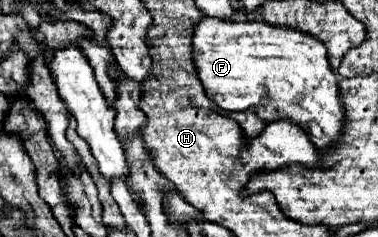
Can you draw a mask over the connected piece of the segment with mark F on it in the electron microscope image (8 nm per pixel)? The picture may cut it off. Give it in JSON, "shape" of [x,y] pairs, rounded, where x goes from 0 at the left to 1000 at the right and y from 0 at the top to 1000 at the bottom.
{"shape":[[[534,72],[534,89],[519,105],[508,198],[519,300],[540,359],[540,384],[550,384],[550,409],[593,468],[651,468],[667,451],[677,494],[698,511],[746,494],[762,494],[794,527],[799,511],[810,511],[820,586],[847,637],[878,637],[878,620],[910,578],[915,485],[905,451],[905,401],[894,384],[894,325],[868,266],[868,215],[857,181],[847,181],[825,148],[698,89],[619,97]]]}

